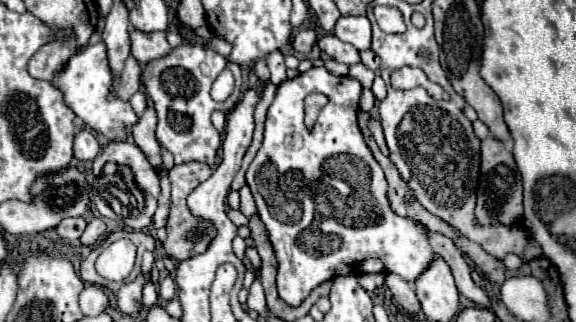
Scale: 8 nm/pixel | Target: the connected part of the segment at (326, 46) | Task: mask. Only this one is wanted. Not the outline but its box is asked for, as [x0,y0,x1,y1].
[318,34,360,66]

